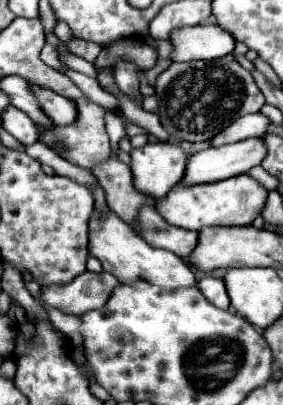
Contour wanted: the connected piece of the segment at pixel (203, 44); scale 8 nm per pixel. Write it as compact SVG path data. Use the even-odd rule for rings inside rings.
M220 25L182 27L172 33L172 61L212 61L234 51L236 39Z

